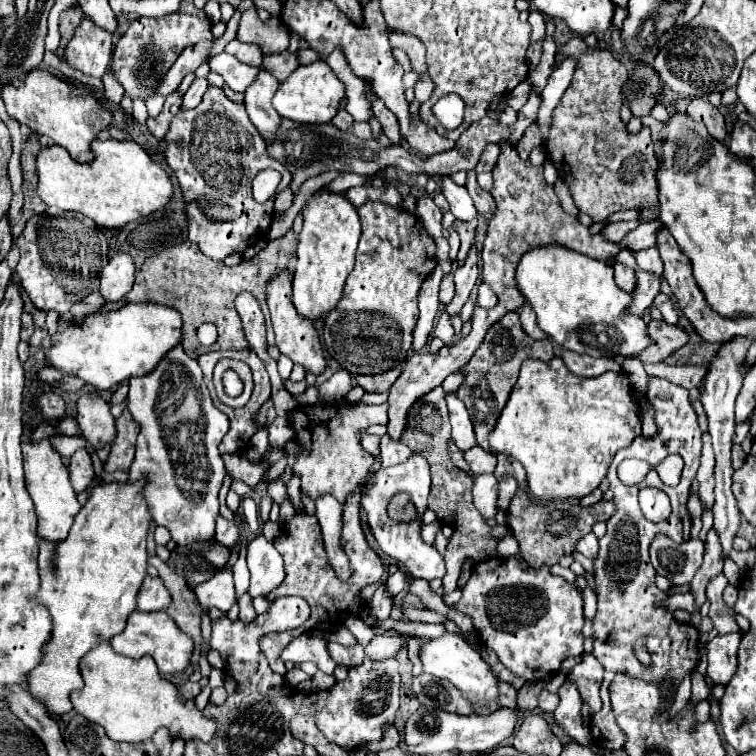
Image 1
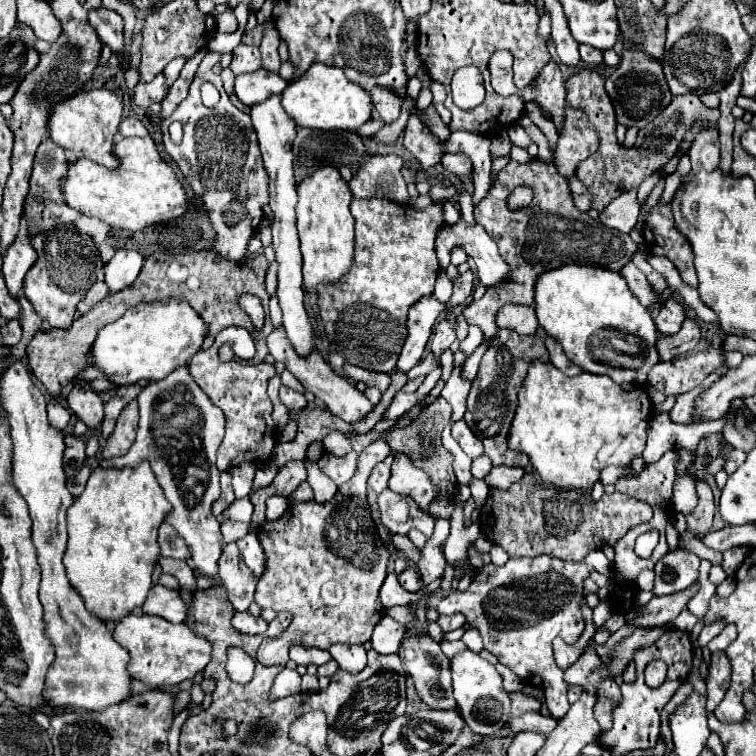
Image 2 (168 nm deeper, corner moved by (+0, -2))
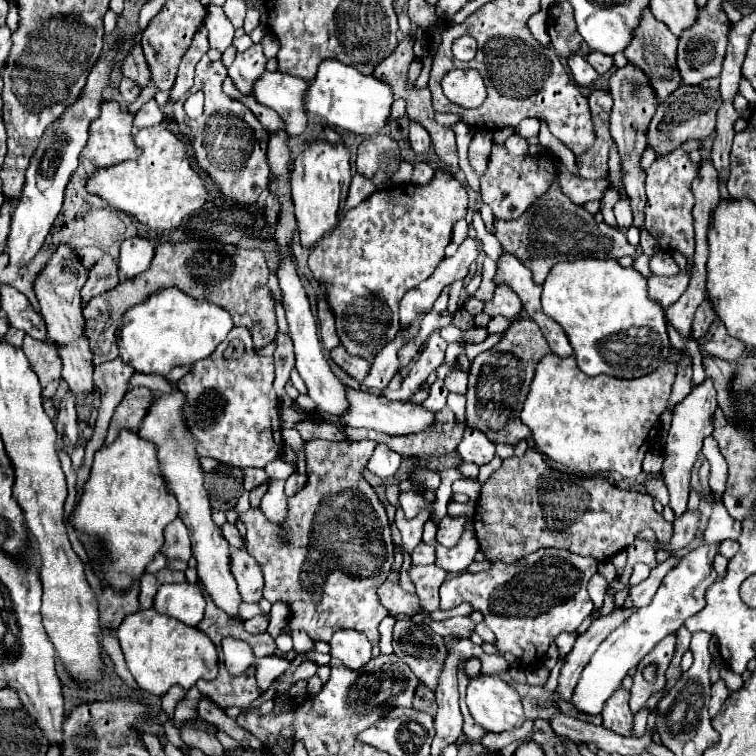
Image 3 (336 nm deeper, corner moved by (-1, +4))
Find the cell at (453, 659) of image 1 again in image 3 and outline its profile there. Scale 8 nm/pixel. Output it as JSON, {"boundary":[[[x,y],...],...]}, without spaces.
{"boundary":[[[498,675],[470,677],[466,705],[474,721],[492,733],[516,729],[524,723],[520,695]]]}

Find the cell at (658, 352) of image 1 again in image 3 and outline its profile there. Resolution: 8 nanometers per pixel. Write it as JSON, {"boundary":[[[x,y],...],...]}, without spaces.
{"boundary":[[[704,301],[698,309],[696,309],[696,315],[694,315],[694,331],[690,331],[690,339],[698,341],[700,337],[704,337],[704,333],[708,331],[710,323],[714,321],[716,313],[710,305],[710,301]]]}

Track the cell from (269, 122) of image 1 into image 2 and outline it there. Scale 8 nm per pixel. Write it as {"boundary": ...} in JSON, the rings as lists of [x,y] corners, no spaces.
{"boundary":[[[269,97],[265,103],[253,105],[251,119],[259,137],[263,165],[269,175],[269,207],[273,211],[271,231],[273,231],[275,259],[279,265],[277,267],[277,299],[283,311],[283,325],[297,355],[307,359],[315,351],[315,333],[303,305],[305,289],[303,289],[303,277],[301,277],[299,237],[297,237],[297,227],[295,227],[297,191],[295,191],[295,175],[293,175],[293,139],[297,135],[297,123],[283,109],[281,97]]]}

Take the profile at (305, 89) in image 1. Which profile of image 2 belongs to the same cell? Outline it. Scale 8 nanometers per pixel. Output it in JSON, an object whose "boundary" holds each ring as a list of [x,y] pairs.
{"boundary":[[[313,63],[309,71],[295,83],[291,83],[281,95],[285,111],[297,121],[299,127],[311,127],[321,131],[351,131],[355,133],[365,121],[371,119],[373,103],[369,91],[349,81],[341,69],[335,65]]]}

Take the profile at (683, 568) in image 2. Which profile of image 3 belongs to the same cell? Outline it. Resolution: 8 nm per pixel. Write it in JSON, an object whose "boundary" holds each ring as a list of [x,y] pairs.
{"boundary":[[[676,555],[668,557],[666,561],[662,561],[658,567],[652,569],[652,573],[646,581],[642,581],[636,587],[630,587],[630,599],[632,599],[634,607],[646,607],[650,603],[650,599],[654,597],[654,591],[658,591],[662,579],[666,577],[666,571],[670,571],[670,567],[676,567],[678,559],[682,559],[682,557],[676,557]]]}

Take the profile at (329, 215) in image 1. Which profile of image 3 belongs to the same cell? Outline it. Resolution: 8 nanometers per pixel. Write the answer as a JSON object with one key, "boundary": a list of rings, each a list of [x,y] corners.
{"boundary":[[[312,141],[292,163],[292,199],[296,205],[296,221],[300,229],[300,243],[304,249],[312,249],[318,239],[322,239],[326,233],[330,233],[338,221],[340,213],[346,205],[348,189],[352,181],[352,171],[350,171],[350,153],[348,149],[340,145],[330,145],[328,141]]]}

